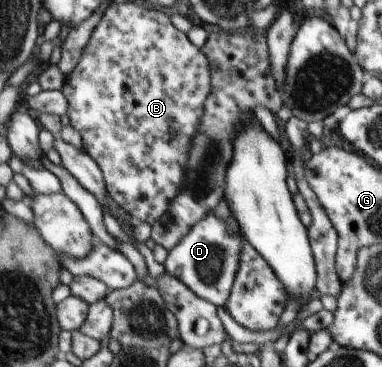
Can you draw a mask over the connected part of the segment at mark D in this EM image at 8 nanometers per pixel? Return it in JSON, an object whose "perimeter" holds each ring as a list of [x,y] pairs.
{"perimeter":[[[208,212],[178,240],[164,260],[164,271],[182,282],[195,296],[214,307],[224,307],[238,269],[238,256],[244,238],[231,217],[225,221]]]}

